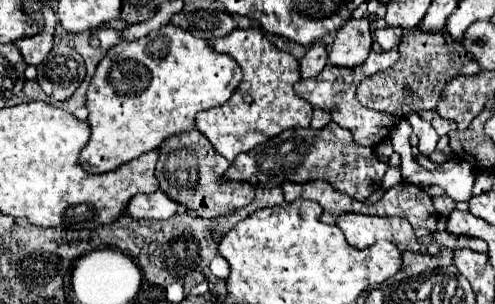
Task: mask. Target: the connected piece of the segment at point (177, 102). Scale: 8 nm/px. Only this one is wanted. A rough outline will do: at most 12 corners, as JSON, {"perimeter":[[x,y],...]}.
{"perimeter":[[166,24],[118,42],[88,86],[104,174],[228,102],[232,56]]}

